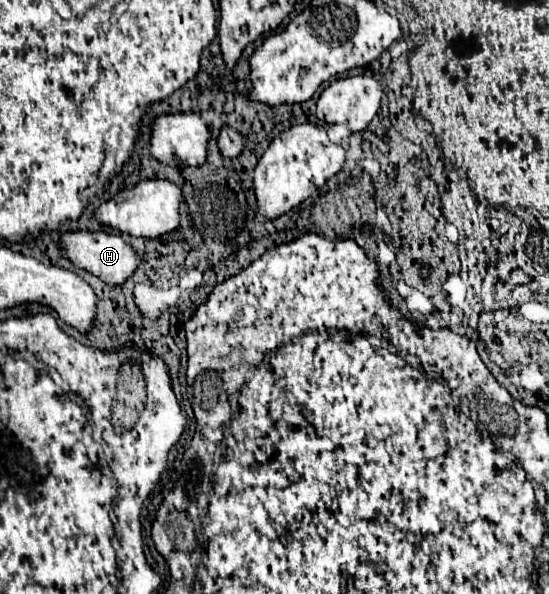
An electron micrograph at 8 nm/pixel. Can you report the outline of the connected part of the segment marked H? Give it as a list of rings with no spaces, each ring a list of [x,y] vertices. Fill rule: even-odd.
[[[71,232],[61,236],[63,256],[67,256],[77,268],[83,268],[103,280],[107,286],[123,286],[141,266],[139,254],[117,234],[105,232]]]

